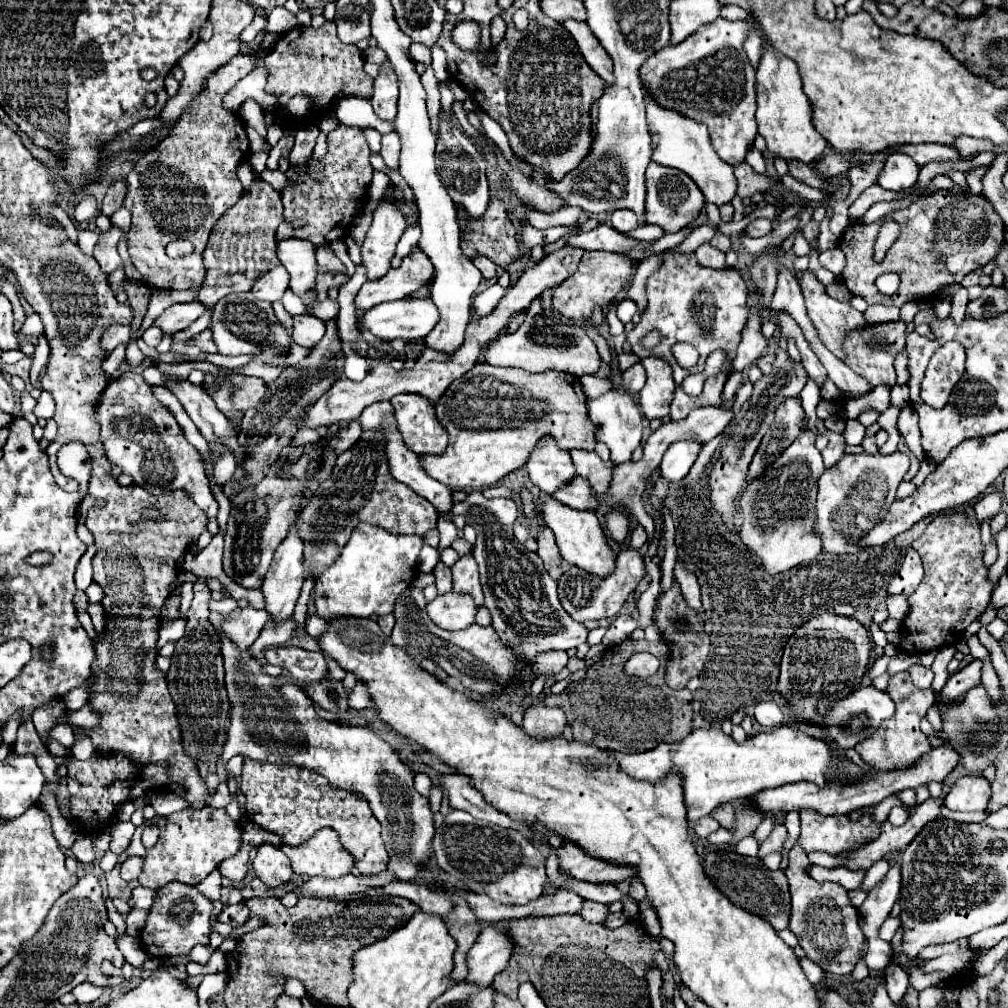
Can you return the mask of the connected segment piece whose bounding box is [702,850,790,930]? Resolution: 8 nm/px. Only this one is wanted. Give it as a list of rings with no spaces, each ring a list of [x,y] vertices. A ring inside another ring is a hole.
[[[708,852],[702,860],[706,876],[712,880],[712,884],[726,894],[726,898],[744,908],[746,912],[760,916],[762,920],[770,922],[776,930],[784,930],[790,924],[790,892],[788,892],[788,882],[782,870],[770,872],[760,858],[750,858],[750,856],[740,856],[736,852]]]

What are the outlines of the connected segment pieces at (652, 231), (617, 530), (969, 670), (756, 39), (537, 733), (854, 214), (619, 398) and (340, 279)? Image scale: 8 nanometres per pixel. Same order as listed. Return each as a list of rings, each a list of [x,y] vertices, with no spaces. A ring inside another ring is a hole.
[[[644,224],[644,226],[638,226],[636,230],[632,230],[630,236],[636,238],[636,240],[642,240],[642,242],[654,242],[654,240],[658,240],[658,238],[664,236],[664,230],[660,226]]]
[[[612,510],[606,514],[606,524],[608,524],[608,530],[610,530],[610,536],[616,540],[616,542],[622,542],[626,538],[626,534],[630,532],[630,520],[624,512],[620,510]]]
[[[974,660],[972,664],[968,664],[966,668],[958,670],[956,674],[952,674],[946,682],[946,686],[942,688],[940,696],[946,698],[948,702],[954,702],[954,700],[960,700],[972,686],[976,686],[980,682],[980,668],[982,668],[982,662],[980,660]]]
[[[752,34],[752,36],[746,40],[746,46],[744,46],[744,50],[746,50],[752,66],[758,66],[760,48],[762,48],[762,36],[760,36],[760,34]]]
[[[534,706],[528,708],[524,714],[522,728],[532,738],[554,738],[560,736],[566,728],[566,716],[560,708],[546,708],[546,706]]]
[[[874,184],[874,186],[870,186],[866,192],[862,192],[862,196],[848,208],[848,218],[850,218],[850,222],[856,222],[856,220],[860,220],[860,216],[862,216],[872,204],[876,204],[876,202],[880,202],[880,200],[898,200],[898,198],[905,198],[912,193],[912,190],[913,187],[907,189],[906,192],[892,192],[880,188],[878,184]]]
[[[610,390],[596,400],[588,400],[588,418],[596,426],[596,440],[610,448],[610,460],[614,464],[628,462],[642,440],[642,412],[636,398],[622,390]]]
[[[318,272],[318,278],[316,278],[316,298],[318,300],[328,300],[328,290],[332,286],[342,286],[350,280],[350,274],[344,272],[344,274],[330,274],[330,272]]]

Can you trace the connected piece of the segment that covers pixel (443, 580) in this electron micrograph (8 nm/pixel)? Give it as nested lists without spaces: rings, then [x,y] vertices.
[[[438,562],[432,570],[434,578],[436,578],[436,586],[438,586],[438,594],[444,594],[452,588],[452,574],[450,574],[450,568],[444,564],[444,562]]]

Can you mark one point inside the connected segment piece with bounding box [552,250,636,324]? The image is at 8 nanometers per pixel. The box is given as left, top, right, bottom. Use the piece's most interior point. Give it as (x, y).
(600, 276)

